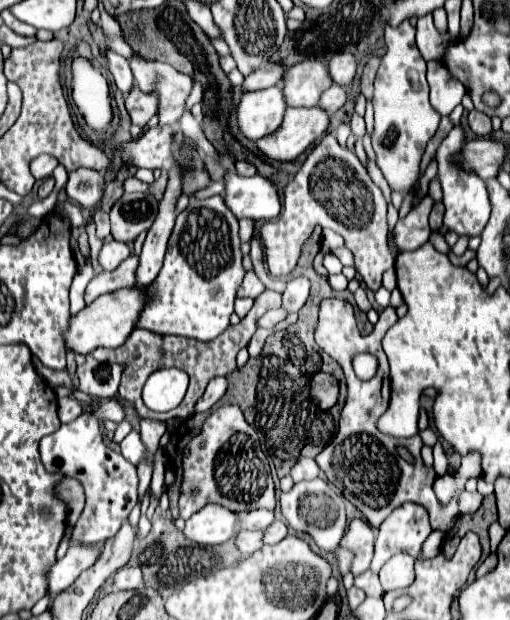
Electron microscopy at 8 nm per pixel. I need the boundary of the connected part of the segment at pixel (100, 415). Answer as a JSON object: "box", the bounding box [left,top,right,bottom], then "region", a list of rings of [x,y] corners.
{"box":[39,400,137,544],"region":[[[103,400],[93,412],[83,412],[69,424],[63,424],[57,432],[45,436],[39,444],[41,462],[49,472],[61,472],[77,478],[85,488],[85,508],[79,522],[73,528],[73,540],[81,544],[99,544],[119,532],[137,504],[137,468],[121,454],[107,448],[101,434],[103,420],[123,420],[125,412],[119,400]]]}

